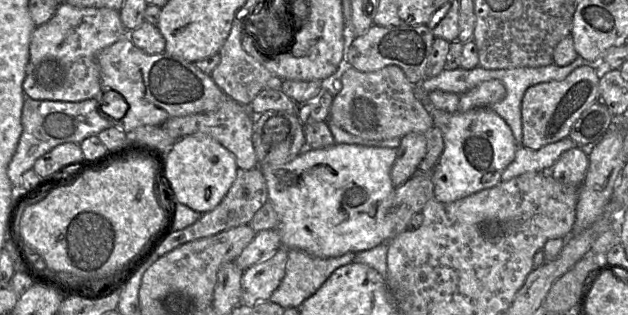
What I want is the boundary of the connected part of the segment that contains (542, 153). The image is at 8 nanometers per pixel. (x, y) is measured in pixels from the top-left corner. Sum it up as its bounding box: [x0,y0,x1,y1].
[501,136,579,181]

